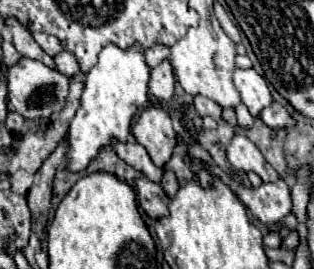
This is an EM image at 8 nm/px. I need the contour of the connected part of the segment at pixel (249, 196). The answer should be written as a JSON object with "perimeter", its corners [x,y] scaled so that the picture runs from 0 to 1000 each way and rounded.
{"perimeter":[[[682,617],[682,632],[643,632],[631,647],[631,669],[637,669],[643,691],[662,691],[682,654],[707,662],[758,721],[758,736],[783,758],[783,773],[809,803],[822,803],[822,818],[847,840],[892,825],[911,796],[930,788],[924,699],[904,669],[885,669],[873,684],[834,684],[828,699],[777,699],[771,684],[726,662],[726,647],[713,647],[688,617]]]}

